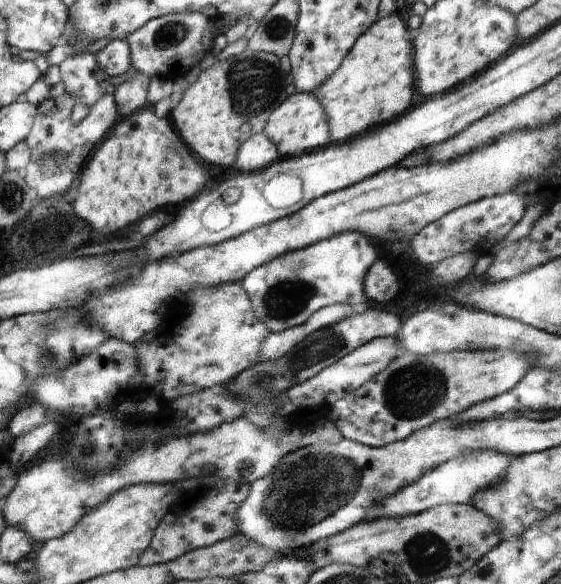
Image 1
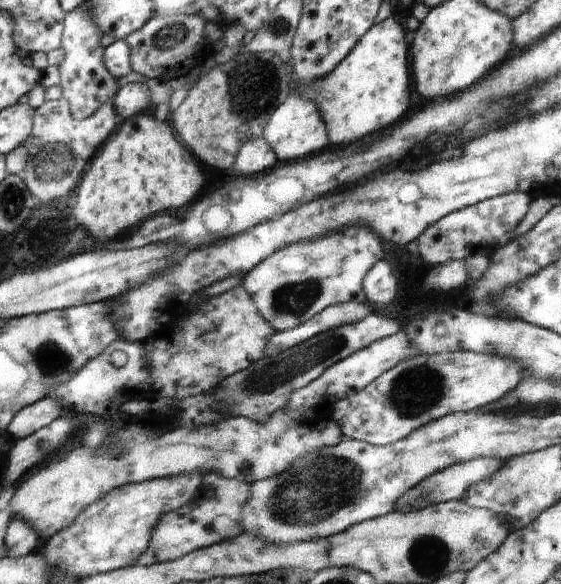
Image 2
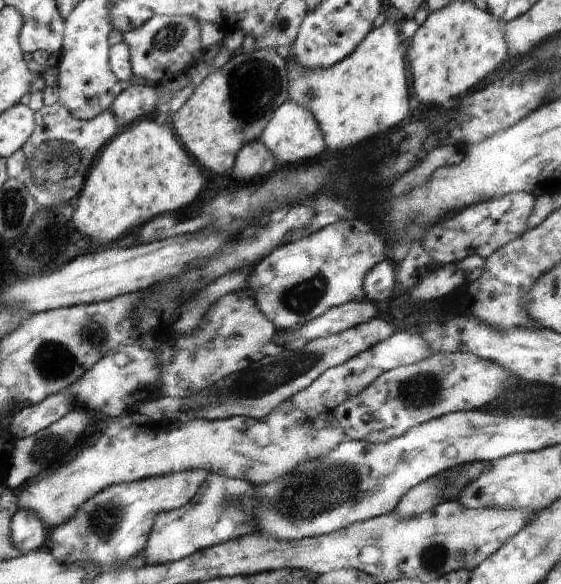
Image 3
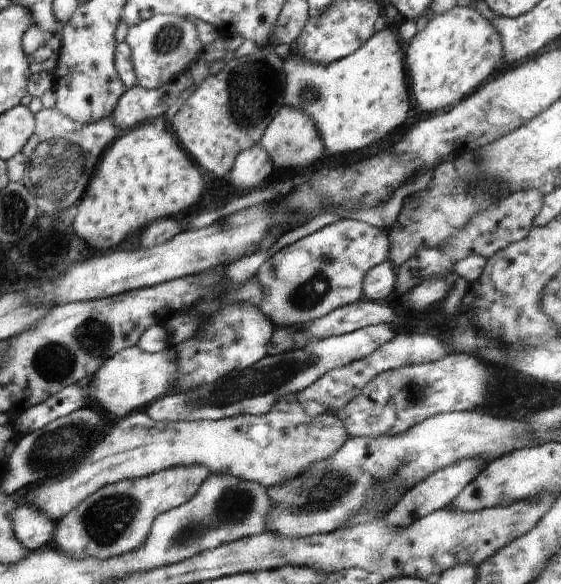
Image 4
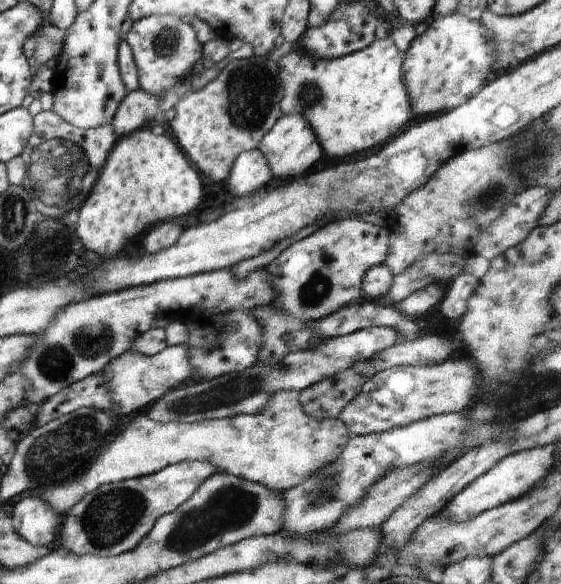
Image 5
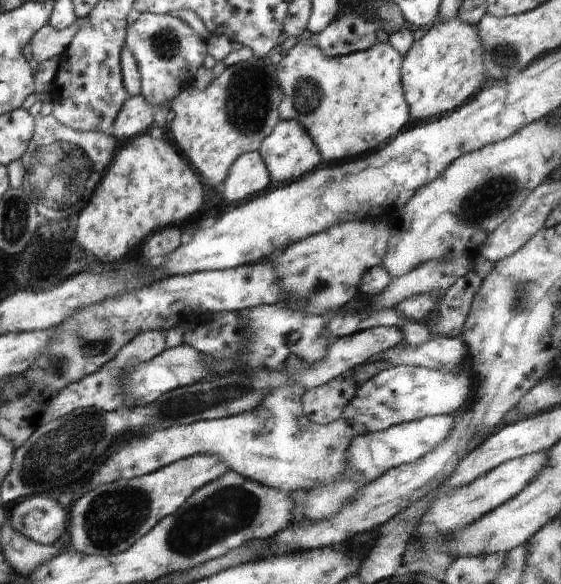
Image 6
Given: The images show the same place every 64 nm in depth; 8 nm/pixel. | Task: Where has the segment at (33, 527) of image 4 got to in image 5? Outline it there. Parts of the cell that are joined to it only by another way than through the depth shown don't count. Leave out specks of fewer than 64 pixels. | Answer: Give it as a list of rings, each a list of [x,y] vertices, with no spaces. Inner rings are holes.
[[[24,498],[13,507],[12,526],[13,529],[30,544],[34,546],[47,547],[55,538],[59,536],[59,530],[62,527],[63,514],[54,512],[48,502],[40,498]]]

